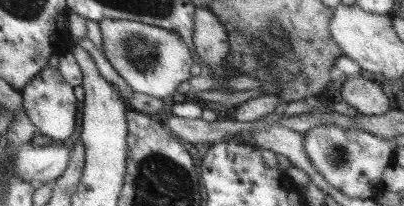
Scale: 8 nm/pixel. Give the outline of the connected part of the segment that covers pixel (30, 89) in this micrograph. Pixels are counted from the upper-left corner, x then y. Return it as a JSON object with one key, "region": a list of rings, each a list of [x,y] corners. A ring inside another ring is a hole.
{"region":[[[47,65],[20,90],[24,111],[41,135],[45,135],[53,141],[63,141],[69,139],[75,132],[77,96],[73,94],[73,87],[63,78],[58,68]]]}

